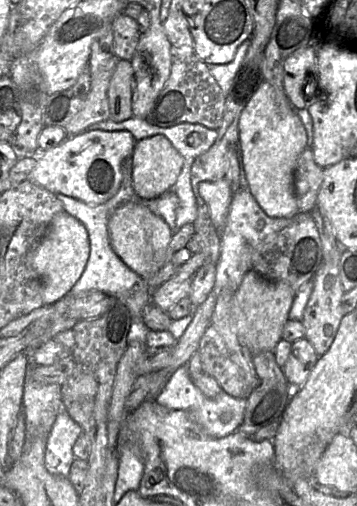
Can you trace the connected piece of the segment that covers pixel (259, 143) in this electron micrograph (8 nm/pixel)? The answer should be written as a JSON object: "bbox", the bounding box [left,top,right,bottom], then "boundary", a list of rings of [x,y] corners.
{"bbox":[239,81,307,218],"boundary":[[[267,81],[261,83],[241,112],[239,142],[249,190],[258,205],[271,218],[294,217],[299,212],[294,193],[294,170],[300,154],[307,146],[307,135],[297,110],[292,106],[285,92],[276,92]]]}

